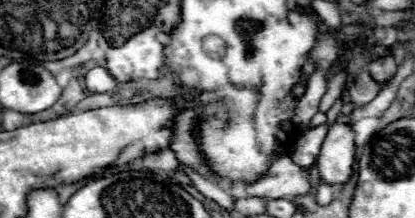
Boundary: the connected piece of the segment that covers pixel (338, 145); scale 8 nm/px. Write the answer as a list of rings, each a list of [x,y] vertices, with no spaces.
[[[333,123],[315,163],[323,183],[327,185],[347,183],[353,173],[353,163],[355,163],[353,131],[345,123]]]

